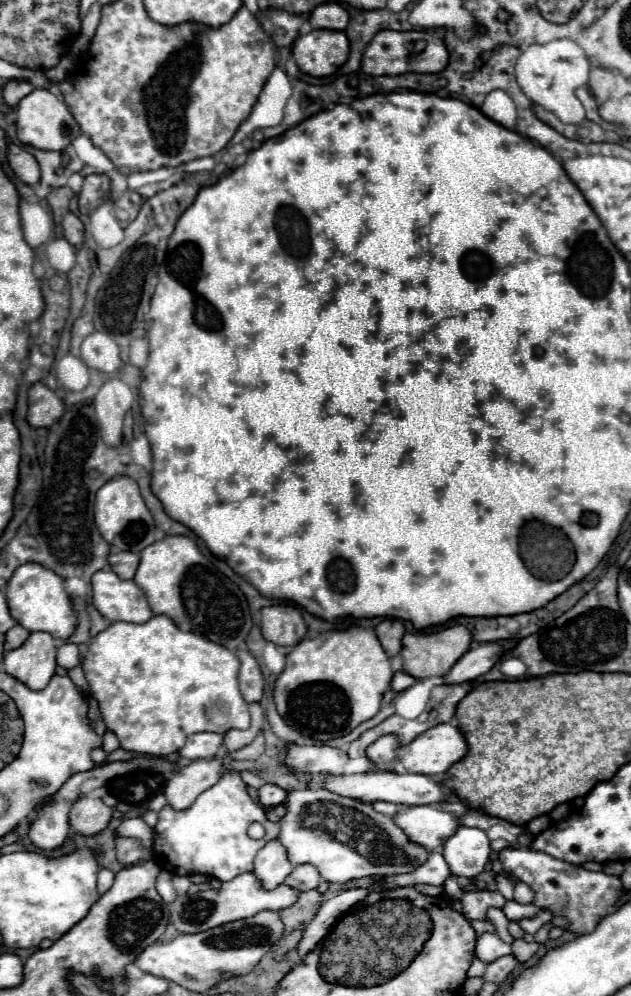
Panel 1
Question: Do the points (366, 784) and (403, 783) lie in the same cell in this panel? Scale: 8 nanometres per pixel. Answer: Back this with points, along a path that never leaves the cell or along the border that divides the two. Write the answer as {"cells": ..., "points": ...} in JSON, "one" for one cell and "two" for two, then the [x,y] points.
{"cells":"one","points":[[384,790]]}

